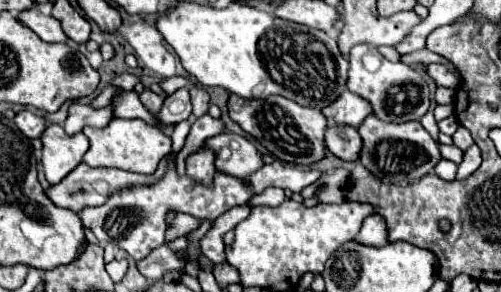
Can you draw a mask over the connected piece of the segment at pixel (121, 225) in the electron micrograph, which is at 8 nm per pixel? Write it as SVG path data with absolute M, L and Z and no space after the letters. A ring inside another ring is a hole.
M190 121L178 123L174 127L168 169L166 169L166 173L162 175L160 181L156 181L152 185L124 187L120 191L114 191L104 205L84 207L78 213L78 217L82 221L82 227L90 229L98 237L98 241L118 245L120 249L124 249L134 259L144 259L152 249L164 245L166 215L170 211L190 213L190 215L194 215L202 221L204 219L214 221L216 217L220 217L228 209L248 203L252 195L262 193L266 187L280 187L280 189L290 189L292 193L300 193L304 187L316 183L324 175L324 171L318 171L318 169L300 169L300 167L288 165L284 161L274 161L274 163L264 165L262 169L258 169L248 179L238 179L238 177L230 177L226 173L216 171L216 175L212 179L212 187L206 187L200 181L190 179L188 175L178 175L176 173L176 155L184 147L188 131L190 131Z

